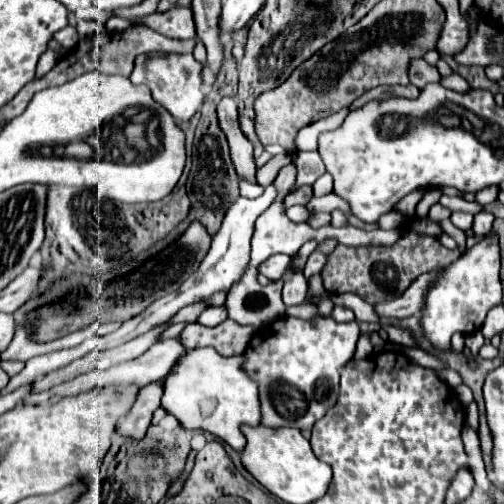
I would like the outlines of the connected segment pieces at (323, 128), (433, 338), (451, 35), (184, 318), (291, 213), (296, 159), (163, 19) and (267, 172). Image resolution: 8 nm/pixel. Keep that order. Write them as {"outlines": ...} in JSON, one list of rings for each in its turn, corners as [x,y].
{"outlines":[[[[343,108],[341,112],[337,112],[337,114],[333,114],[333,116],[321,118],[321,120],[317,120],[317,122],[313,122],[313,124],[301,128],[299,134],[297,134],[297,138],[295,138],[298,151],[317,150],[319,134],[321,134],[321,132],[327,132],[329,128],[337,128],[337,126],[345,120],[347,112],[349,112],[349,110]]],[[[485,236],[473,248],[467,248],[455,262],[435,272],[427,288],[419,320],[425,338],[437,350],[449,350],[451,336],[455,332],[463,336],[477,332],[485,322],[487,312],[503,302],[503,286],[501,286],[499,270],[501,270],[501,260],[499,260],[497,236]]],[[[447,12],[447,20],[441,30],[441,38],[437,42],[437,50],[445,52],[445,54],[457,54],[465,48],[467,42],[469,42],[469,34],[467,34],[465,18],[449,16],[449,12]]],[[[205,302],[185,306],[183,310],[179,310],[179,314],[175,314],[175,318],[171,318],[171,322],[165,322],[163,326],[171,326],[171,324],[177,324],[177,322],[195,322],[197,320],[197,314],[201,314],[199,310],[205,310],[205,308],[207,308]]],[[[291,206],[286,209],[286,214],[292,222],[305,222],[311,216],[305,206]]],[[[297,152],[297,156],[293,156],[293,164],[299,168],[297,168],[295,186],[291,186],[289,192],[295,192],[301,186],[311,186],[319,176],[325,174],[323,160],[319,158],[317,152]]],[[[175,6],[167,12],[155,12],[143,16],[137,20],[147,24],[149,28],[169,36],[169,38],[195,38],[195,24],[193,24],[193,12],[189,6]]],[[[279,154],[279,156],[273,156],[263,168],[257,168],[257,182],[273,182],[277,172],[279,172],[279,166],[285,166],[291,162],[291,156],[289,154]]]]}

